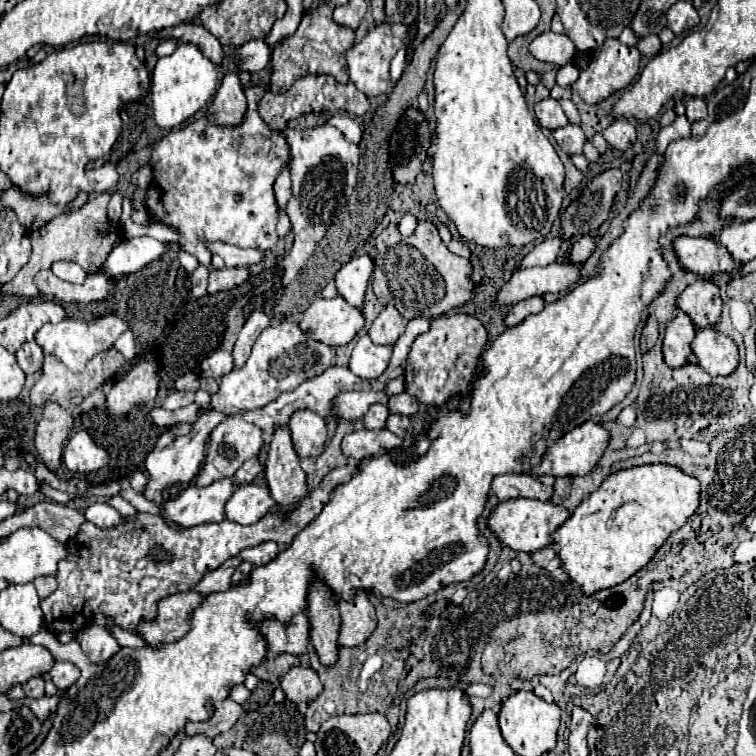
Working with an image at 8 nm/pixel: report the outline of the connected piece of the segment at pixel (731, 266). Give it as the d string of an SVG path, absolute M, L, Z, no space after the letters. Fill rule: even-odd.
M676 237L674 251L686 271L698 273L704 279L714 275L730 275L736 269L732 255L716 239Z

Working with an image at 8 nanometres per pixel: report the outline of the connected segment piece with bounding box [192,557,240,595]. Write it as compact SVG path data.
M232 557L228 559L226 563L222 563L218 569L214 571L208 571L194 587L192 591L200 593L200 595L210 595L210 593L218 593L218 591L226 591L230 585L232 585L232 573L234 569L238 567L240 559L238 557Z

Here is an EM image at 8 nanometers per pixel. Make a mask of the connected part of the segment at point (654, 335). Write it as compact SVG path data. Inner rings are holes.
M650 315L648 321L646 321L646 327L644 327L644 331L642 331L642 339L640 339L642 353L648 353L648 351L654 347L656 339L658 339L658 321L656 321L654 315Z

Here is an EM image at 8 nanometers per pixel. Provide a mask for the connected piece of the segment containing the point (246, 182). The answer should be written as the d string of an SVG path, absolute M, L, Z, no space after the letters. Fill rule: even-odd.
M264 85L244 89L248 109L234 127L218 127L210 115L204 115L182 129L166 133L152 149L152 183L146 209L152 219L174 227L180 233L182 249L192 253L204 267L210 267L212 257L206 243L224 241L266 251L278 241L274 181L292 155L286 137L270 129L258 113L258 101L264 93Z

